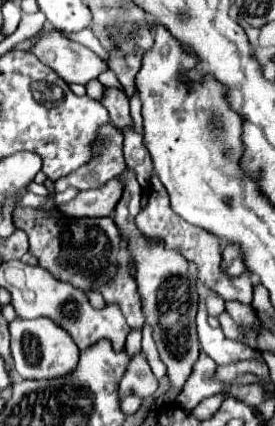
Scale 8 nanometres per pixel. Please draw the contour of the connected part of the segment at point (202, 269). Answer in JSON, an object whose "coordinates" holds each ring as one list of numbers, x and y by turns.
{"coordinates":[[154,174,150,178,150,192,148,192,148,206,136,216,136,226,150,238,160,238,166,242,168,248,178,248,182,256,196,264,196,278,216,294,220,294,224,300,238,300,242,304,252,304,252,274,246,270,242,276,228,276,222,270,222,250,224,244,216,236,210,236,210,232,202,228,194,228,192,224,186,224,178,214,172,212,168,192,164,184]]}

